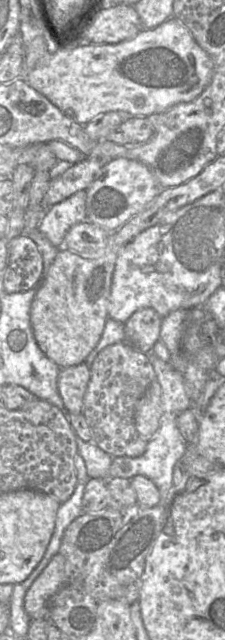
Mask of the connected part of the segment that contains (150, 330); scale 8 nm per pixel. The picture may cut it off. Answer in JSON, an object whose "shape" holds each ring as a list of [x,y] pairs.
{"shape":[[[152,308],[134,312],[124,323],[124,342],[143,353],[152,351],[160,339],[162,318]]]}

